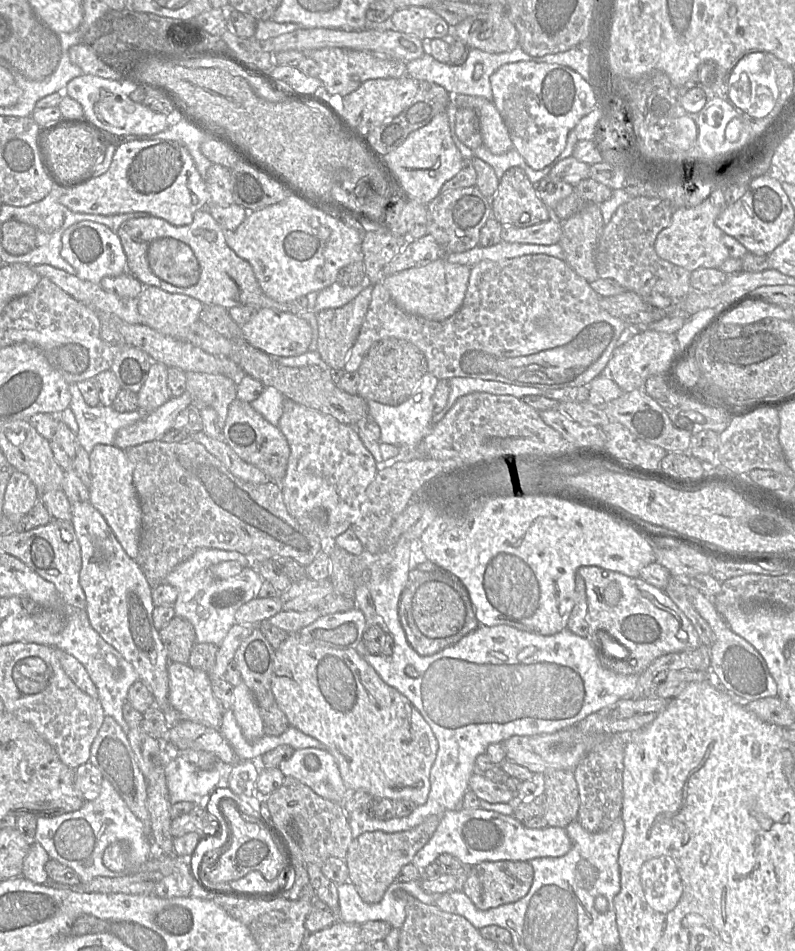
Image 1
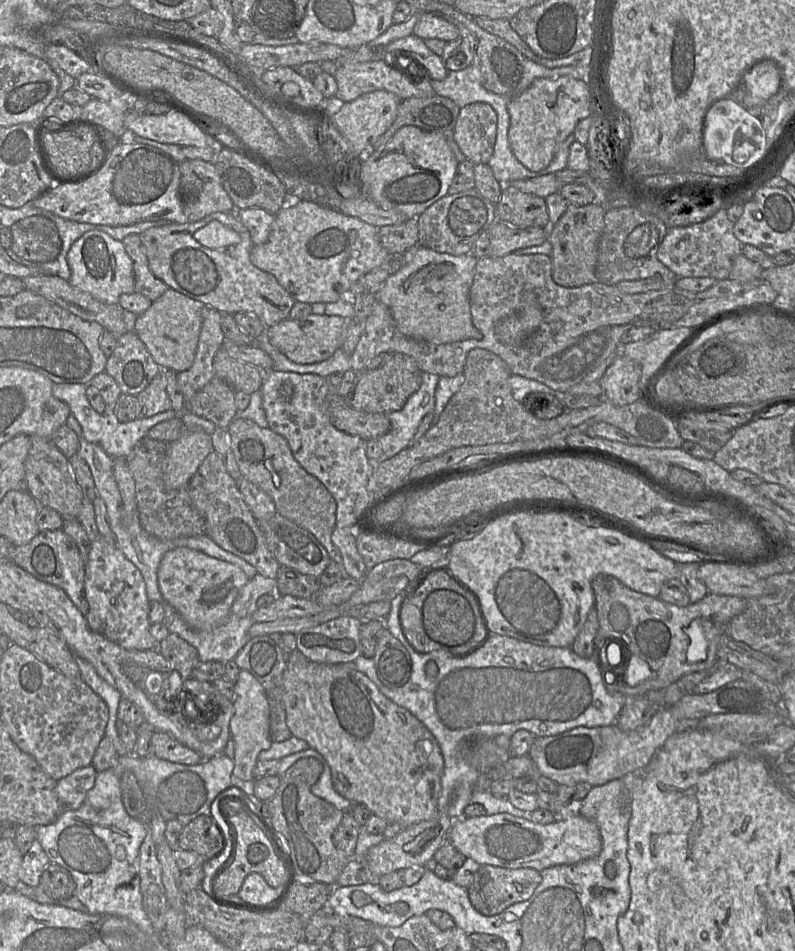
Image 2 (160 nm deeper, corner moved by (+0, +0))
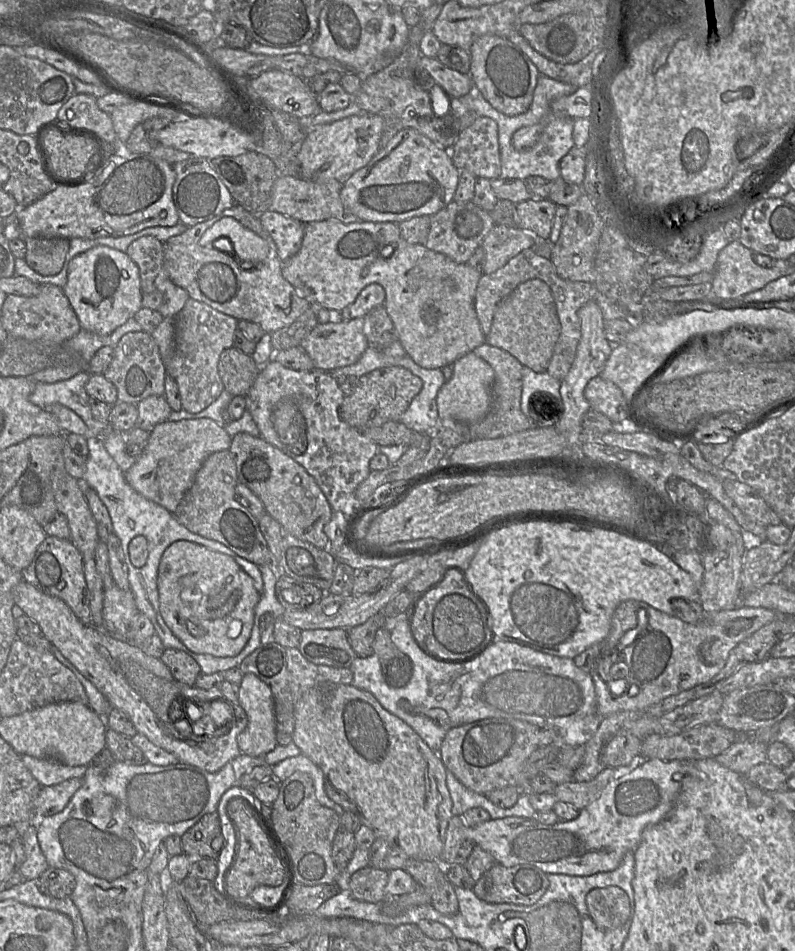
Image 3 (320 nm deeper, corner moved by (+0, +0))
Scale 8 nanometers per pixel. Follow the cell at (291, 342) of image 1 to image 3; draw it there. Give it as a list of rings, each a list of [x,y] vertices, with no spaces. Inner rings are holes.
[[[364,318],[318,323],[301,342],[300,347],[307,352],[317,370],[330,372],[337,368],[353,365],[369,347],[368,338],[365,333]]]

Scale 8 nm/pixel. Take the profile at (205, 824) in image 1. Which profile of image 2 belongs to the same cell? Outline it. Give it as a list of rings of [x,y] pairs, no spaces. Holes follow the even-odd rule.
[[[200,815],[184,825],[177,847],[196,853],[200,860],[208,860],[225,849],[219,823],[210,815]]]

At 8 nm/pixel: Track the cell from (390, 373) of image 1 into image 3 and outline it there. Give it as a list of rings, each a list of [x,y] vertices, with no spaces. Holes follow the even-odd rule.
[[[380,368],[357,379],[354,392],[345,396],[339,407],[340,418],[352,428],[363,432],[389,421],[400,421],[412,400],[420,393],[422,380],[406,368]]]

